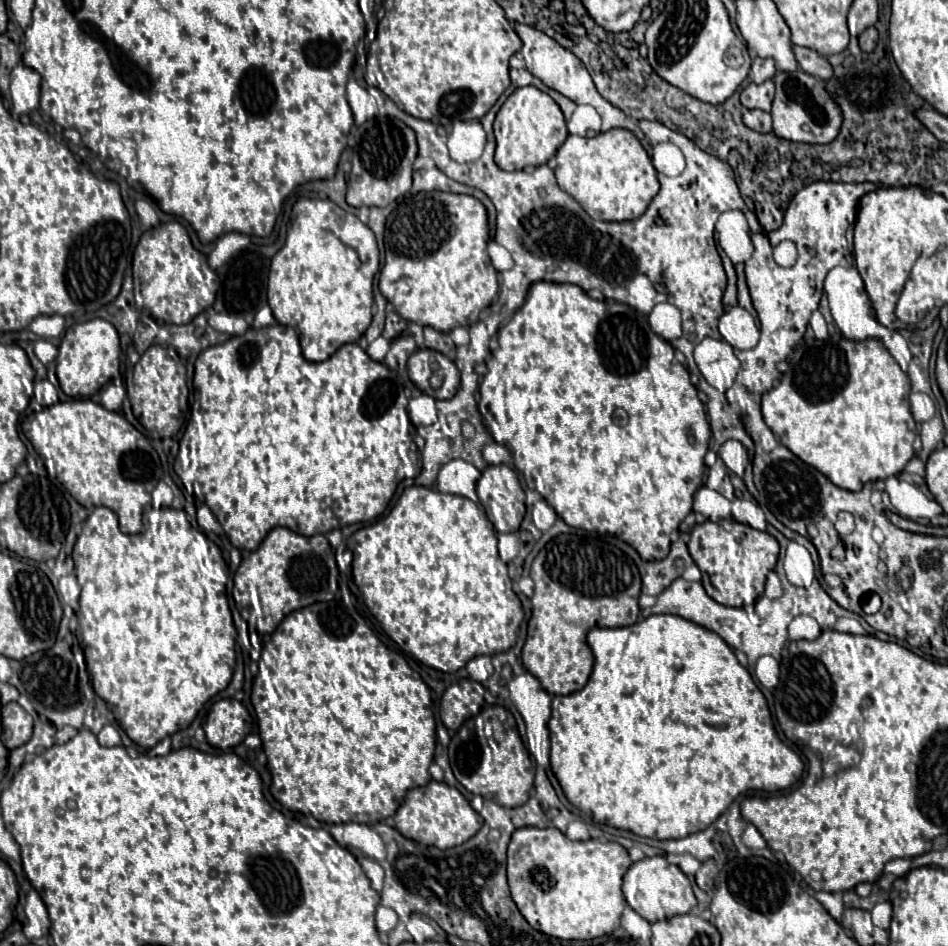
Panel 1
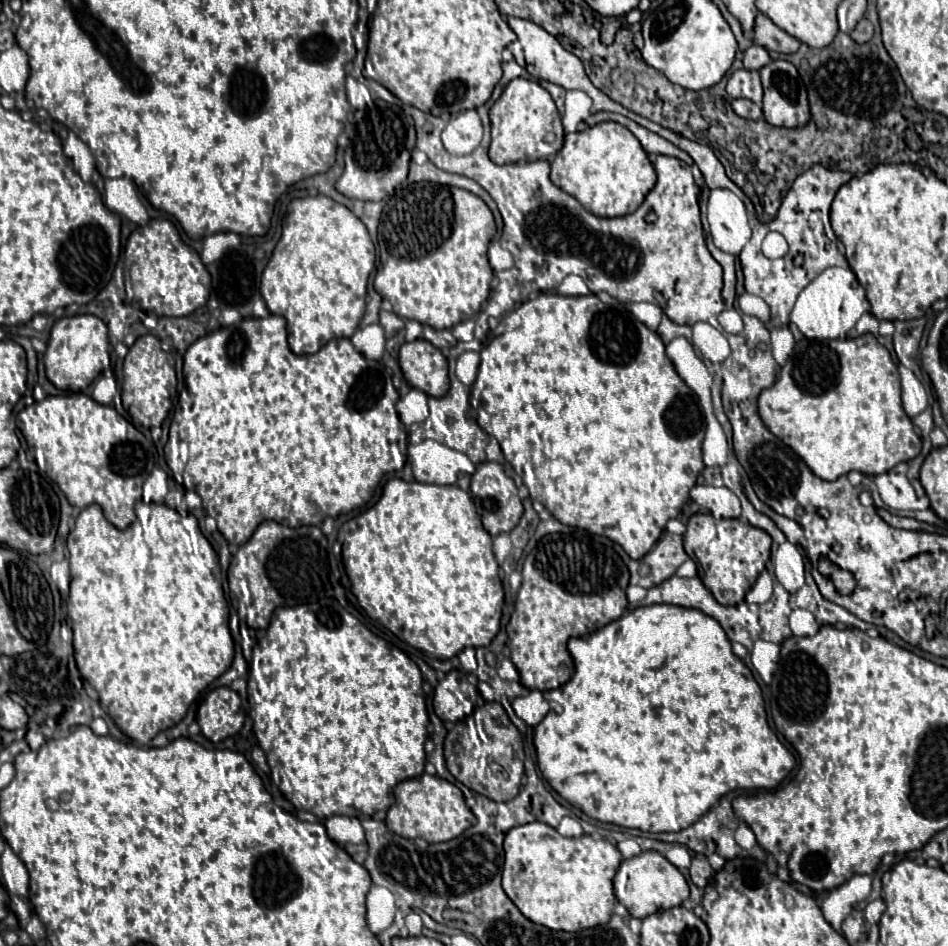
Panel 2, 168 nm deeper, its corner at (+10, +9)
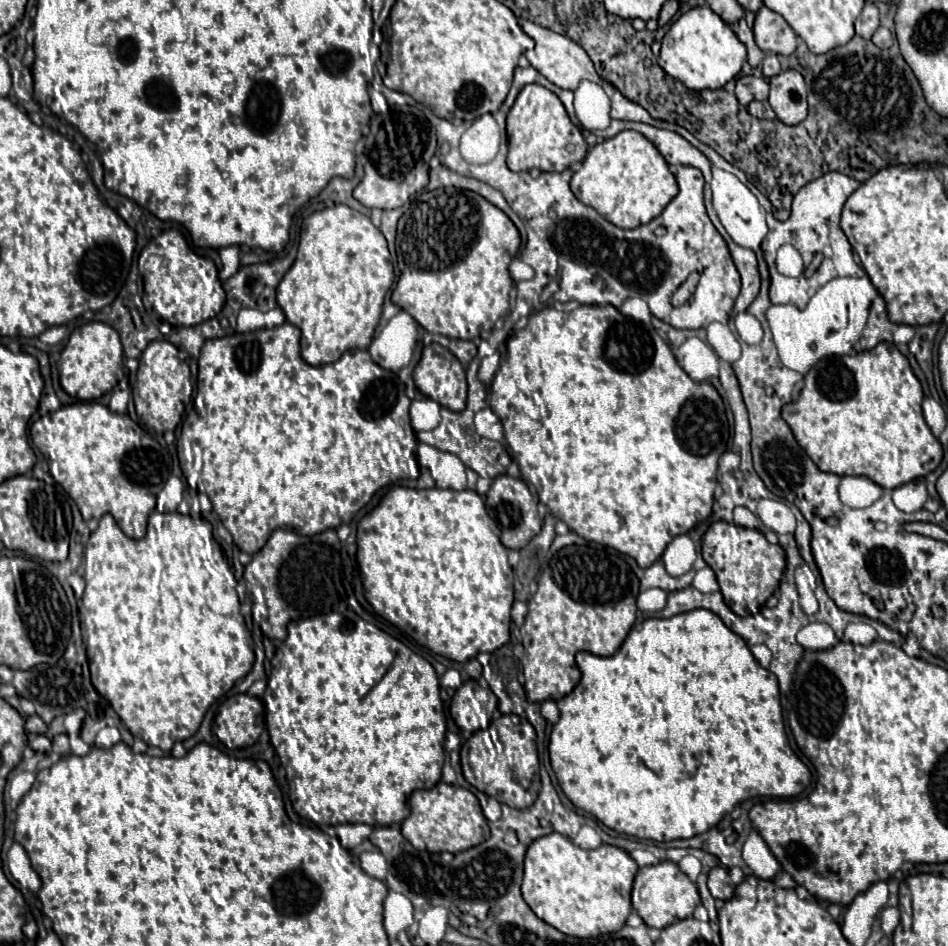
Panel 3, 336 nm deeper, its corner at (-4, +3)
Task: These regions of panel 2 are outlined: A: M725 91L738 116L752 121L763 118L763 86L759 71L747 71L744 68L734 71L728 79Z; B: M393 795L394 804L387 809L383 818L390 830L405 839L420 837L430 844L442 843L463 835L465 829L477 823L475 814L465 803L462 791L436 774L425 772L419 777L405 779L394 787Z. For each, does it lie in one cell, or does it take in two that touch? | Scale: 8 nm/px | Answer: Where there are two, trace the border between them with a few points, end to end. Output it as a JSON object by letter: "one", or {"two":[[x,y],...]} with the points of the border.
{"A":{"two":[[731,100],[739,97],[748,98],[760,106]]},"B":"one"}

